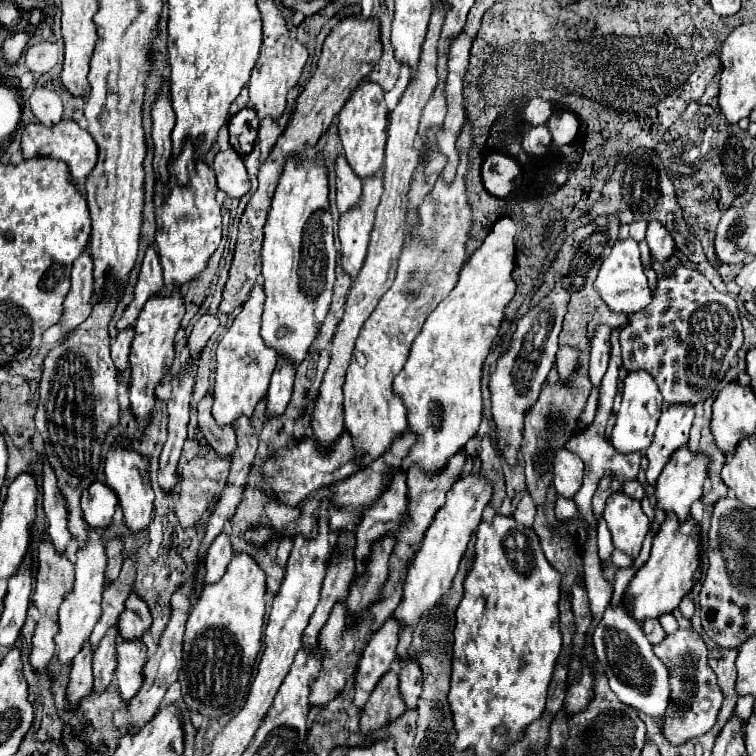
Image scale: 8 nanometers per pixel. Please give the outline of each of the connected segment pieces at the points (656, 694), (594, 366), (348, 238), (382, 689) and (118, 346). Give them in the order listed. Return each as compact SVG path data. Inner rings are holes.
M623 605L607 607L601 623L593 633L593 645L597 651L599 669L609 677L609 685L613 693L625 705L661 721L665 719L665 711L671 703L671 685L669 685L669 669L657 655L653 653L653 645L645 639L641 625L627 615Z
M599 327L593 341L591 341L591 383L599 387L601 377L607 371L607 363L609 363L609 335L611 329L609 327Z
M375 175L373 179L363 181L363 201L359 207L341 215L339 219L339 239L341 239L341 267L353 279L365 263L369 235L373 231L375 209L379 205L383 191L383 177Z
M387 671L373 689L365 709L361 713L361 733L369 735L385 725L393 723L405 711L399 697L399 679L393 671Z
M133 327L121 329L117 335L117 341L111 345L111 357L119 371L125 371L129 365L129 349L133 341Z

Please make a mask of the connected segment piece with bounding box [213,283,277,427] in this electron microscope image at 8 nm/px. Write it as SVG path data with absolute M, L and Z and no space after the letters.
M255 285L245 301L241 313L235 317L233 325L225 333L225 337L217 345L217 373L215 373L215 389L213 389L213 417L217 425L235 423L241 415L253 415L255 405L267 395L269 379L277 363L277 351L267 347L263 337L259 335L261 313L263 313L265 291L263 285Z

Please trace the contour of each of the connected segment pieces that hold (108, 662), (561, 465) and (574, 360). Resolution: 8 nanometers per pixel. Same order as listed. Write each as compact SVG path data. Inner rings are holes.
M113 625L105 633L105 637L101 639L101 643L99 643L97 651L95 651L95 657L93 657L93 665L95 665L93 667L95 687L93 689L97 693L103 691L113 679L113 673L115 673L115 667L117 667L117 663L115 663L115 645L117 643L119 643L119 627Z
M561 449L555 455L553 463L553 485L559 495L573 499L583 481L583 463L581 457L573 455L569 449Z
M560 346L556 353L555 364L559 367L561 377L569 379L571 371L575 371L579 367L577 351L571 347Z

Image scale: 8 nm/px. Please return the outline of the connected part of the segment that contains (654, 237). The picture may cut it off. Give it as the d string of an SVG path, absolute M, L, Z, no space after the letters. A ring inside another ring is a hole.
M649 223L647 227L647 243L651 249L651 255L655 261L669 261L669 257L675 255L677 245L673 241L673 237L665 231L665 227L661 227L661 223Z

